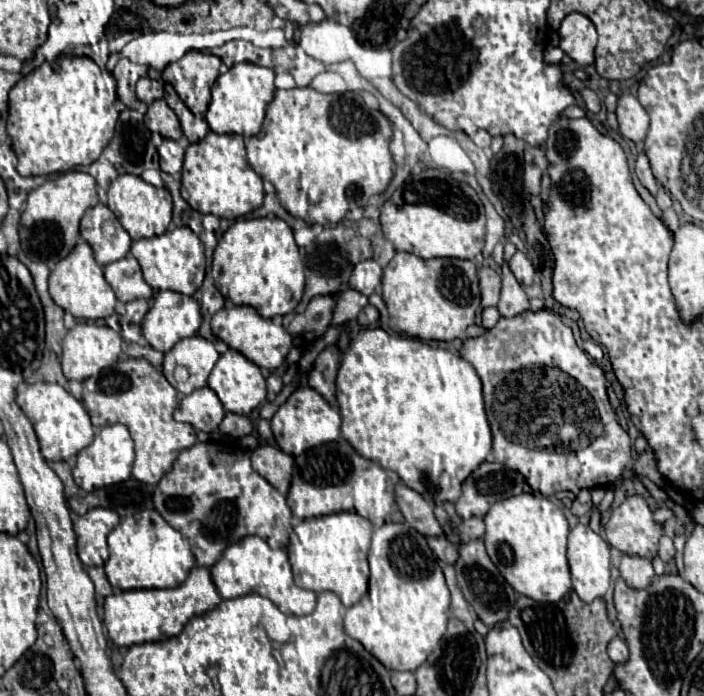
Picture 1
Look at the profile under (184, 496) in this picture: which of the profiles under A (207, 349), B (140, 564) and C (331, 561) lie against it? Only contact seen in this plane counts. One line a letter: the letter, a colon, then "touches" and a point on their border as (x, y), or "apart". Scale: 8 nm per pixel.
A: apart
B: touches (177, 531)
C: touches (290, 535)

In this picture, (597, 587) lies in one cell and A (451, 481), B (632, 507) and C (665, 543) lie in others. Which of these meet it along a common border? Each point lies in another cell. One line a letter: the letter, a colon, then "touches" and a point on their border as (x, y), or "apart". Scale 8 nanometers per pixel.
A: apart
B: touches (606, 541)
C: apart

